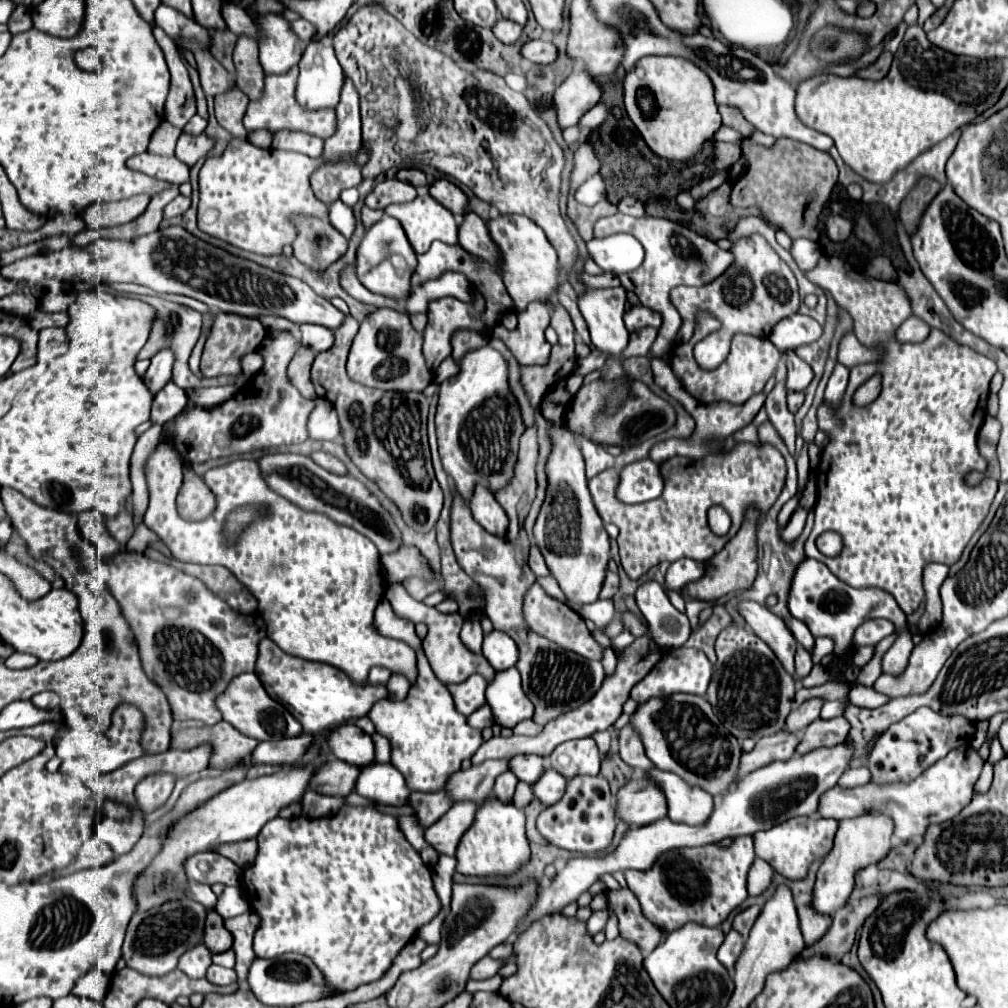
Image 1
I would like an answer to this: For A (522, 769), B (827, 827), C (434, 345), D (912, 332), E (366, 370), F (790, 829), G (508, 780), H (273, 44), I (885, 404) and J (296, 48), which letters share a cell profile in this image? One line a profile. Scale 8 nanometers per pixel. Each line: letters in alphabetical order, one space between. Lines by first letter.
A
B F
C
D
E
G
H J
I

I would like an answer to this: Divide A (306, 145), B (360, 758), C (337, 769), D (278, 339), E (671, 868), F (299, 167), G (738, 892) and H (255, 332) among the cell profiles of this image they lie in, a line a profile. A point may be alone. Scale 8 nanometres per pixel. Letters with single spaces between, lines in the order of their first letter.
A
B
C
D
E G
F
H

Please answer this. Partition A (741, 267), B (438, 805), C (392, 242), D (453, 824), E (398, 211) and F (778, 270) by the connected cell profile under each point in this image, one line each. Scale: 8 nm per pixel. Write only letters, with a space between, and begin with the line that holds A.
A F
B
C
D
E

